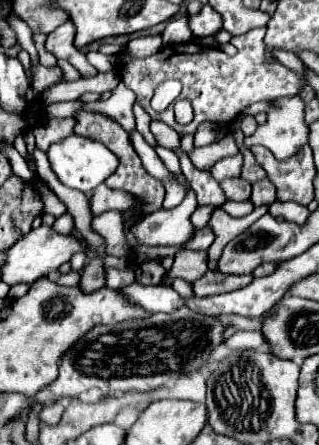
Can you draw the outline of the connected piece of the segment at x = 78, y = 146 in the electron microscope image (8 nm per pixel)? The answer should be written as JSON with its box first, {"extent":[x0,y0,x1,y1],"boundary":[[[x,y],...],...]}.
{"extent":[48,136,118,194],"boundary":[[[66,136],[64,140],[56,142],[48,150],[48,158],[52,164],[52,170],[60,178],[60,182],[68,188],[76,188],[84,194],[90,194],[98,184],[102,184],[118,166],[118,158],[100,142],[82,138],[82,136]]]}

